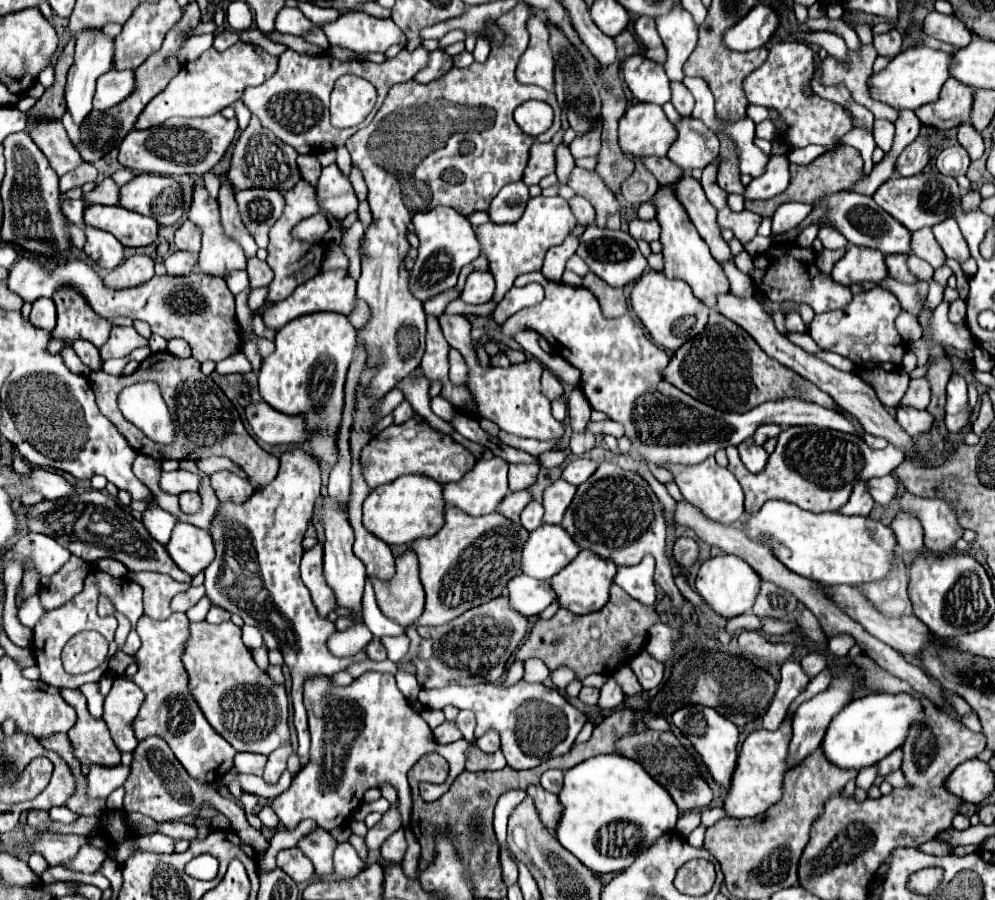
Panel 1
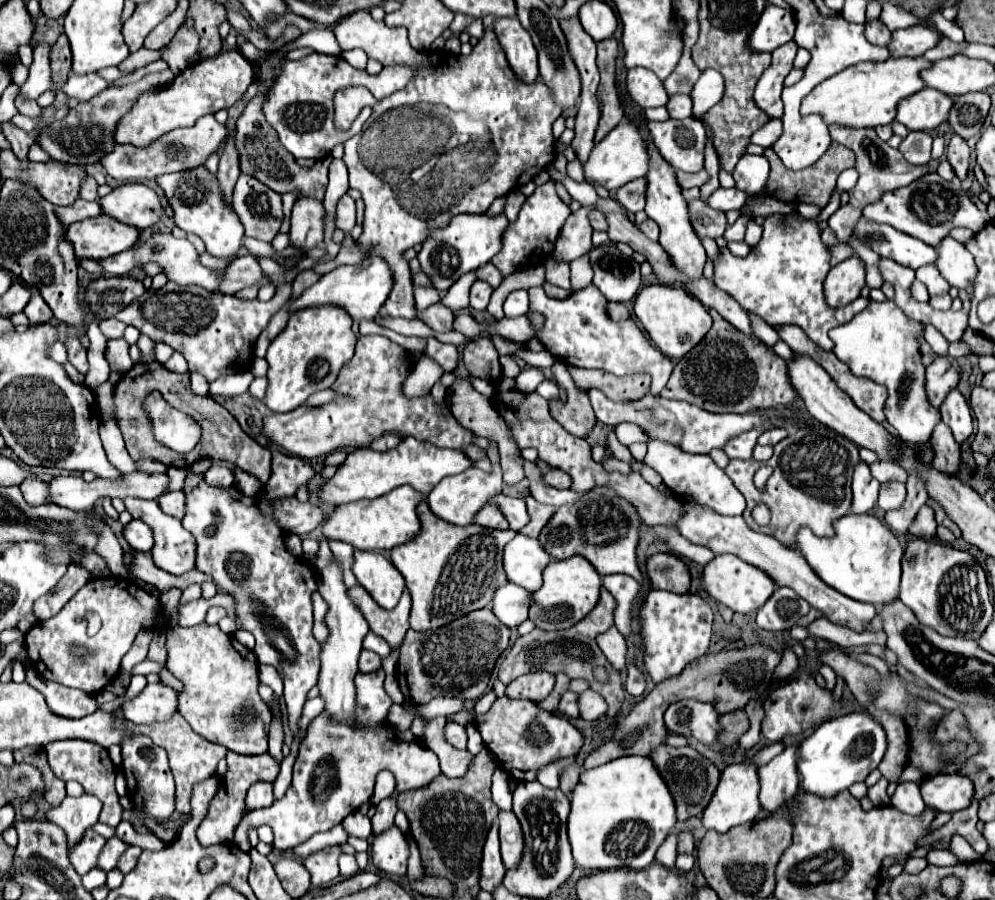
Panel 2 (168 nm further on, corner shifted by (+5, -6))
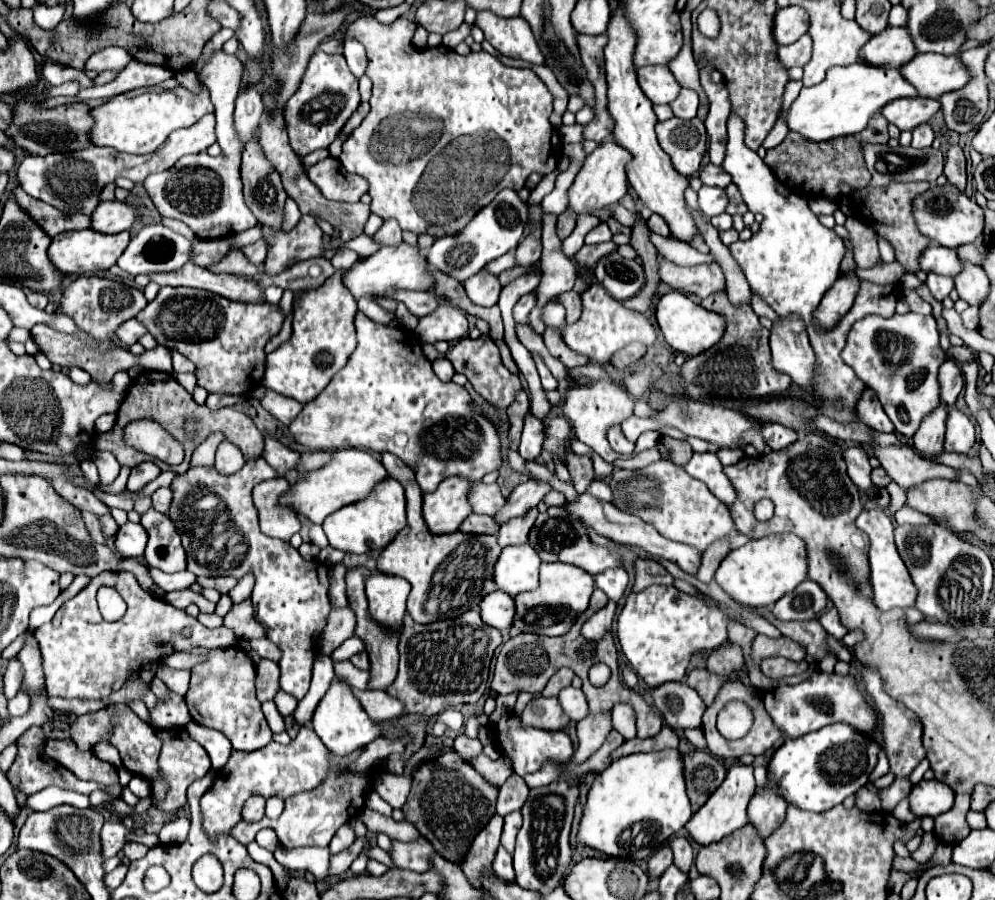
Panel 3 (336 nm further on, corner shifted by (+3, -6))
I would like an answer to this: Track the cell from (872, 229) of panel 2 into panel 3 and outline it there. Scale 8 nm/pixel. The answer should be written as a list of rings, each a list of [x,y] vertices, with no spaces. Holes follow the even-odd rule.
[[[941,245],[927,247],[925,253],[919,257],[919,265],[927,273],[937,273],[937,275],[947,275],[947,277],[955,277],[959,269],[963,269],[957,251],[941,247]]]

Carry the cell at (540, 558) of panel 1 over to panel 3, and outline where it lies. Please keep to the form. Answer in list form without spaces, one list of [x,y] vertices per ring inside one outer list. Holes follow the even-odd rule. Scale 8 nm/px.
[[[531,545],[505,547],[493,573],[497,589],[509,595],[533,591],[539,585],[539,565],[541,559]]]

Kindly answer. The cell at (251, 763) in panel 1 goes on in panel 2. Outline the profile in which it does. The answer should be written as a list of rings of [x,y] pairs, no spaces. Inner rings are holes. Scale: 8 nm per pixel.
[[[229,751],[227,753],[227,767],[229,767],[229,771],[221,779],[219,793],[211,801],[207,817],[197,827],[196,836],[201,845],[215,845],[215,843],[233,841],[235,827],[239,825],[243,809],[245,809],[247,789],[257,781],[275,781],[275,777],[279,775],[279,765],[275,763],[275,759],[269,753],[263,753],[263,755],[237,755],[237,753]]]

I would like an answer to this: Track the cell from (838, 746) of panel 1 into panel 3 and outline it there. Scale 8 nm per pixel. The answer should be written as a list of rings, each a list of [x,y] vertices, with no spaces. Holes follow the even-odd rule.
[[[845,723],[825,725],[819,731],[807,733],[797,739],[787,739],[779,749],[775,749],[767,775],[775,777],[779,793],[785,801],[813,813],[823,813],[857,793],[869,783],[869,773],[877,765],[877,753],[881,745],[871,737],[857,733]]]

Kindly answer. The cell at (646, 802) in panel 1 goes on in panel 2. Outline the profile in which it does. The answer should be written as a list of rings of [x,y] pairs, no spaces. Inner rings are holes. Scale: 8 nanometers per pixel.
[[[619,757],[595,769],[581,771],[579,783],[571,791],[571,813],[567,821],[569,843],[575,859],[575,867],[581,871],[605,871],[605,869],[645,869],[653,863],[659,845],[675,827],[675,803],[663,783],[661,775],[649,757]]]

